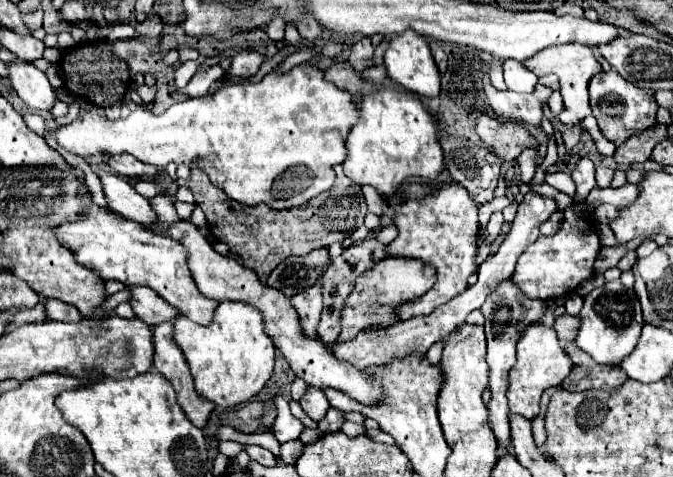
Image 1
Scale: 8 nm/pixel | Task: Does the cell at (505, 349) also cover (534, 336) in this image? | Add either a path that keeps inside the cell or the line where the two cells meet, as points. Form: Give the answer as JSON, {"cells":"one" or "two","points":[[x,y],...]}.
{"cells":"two","points":[[510,413],[506,396],[507,375],[510,368],[516,363],[516,346],[524,330],[528,326],[539,322]]}

